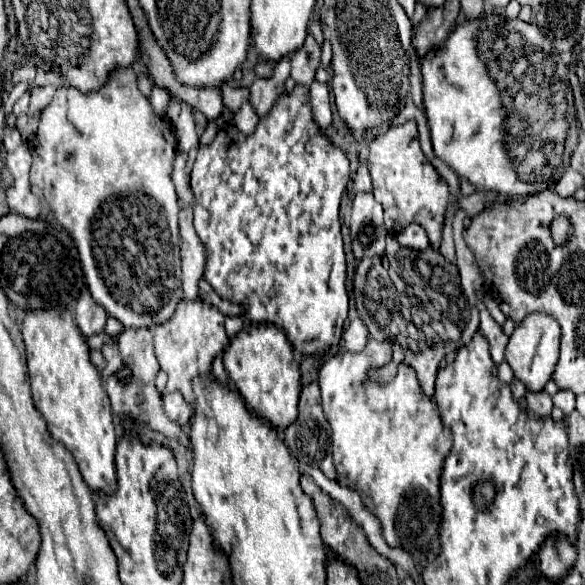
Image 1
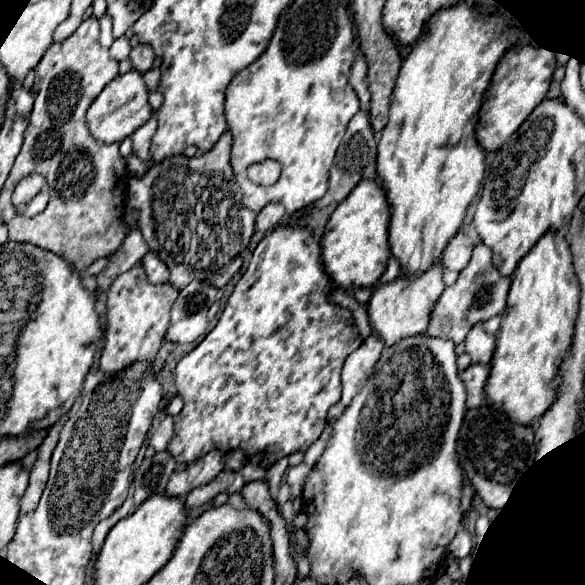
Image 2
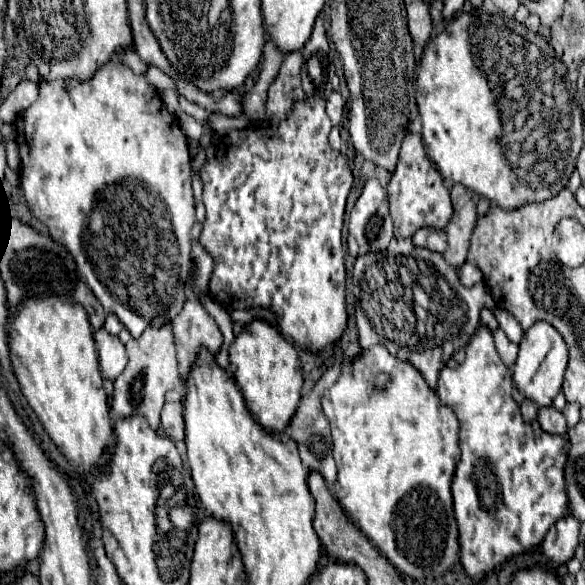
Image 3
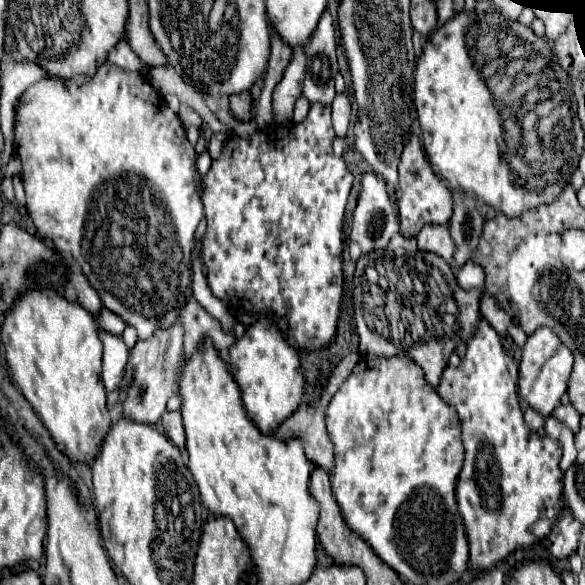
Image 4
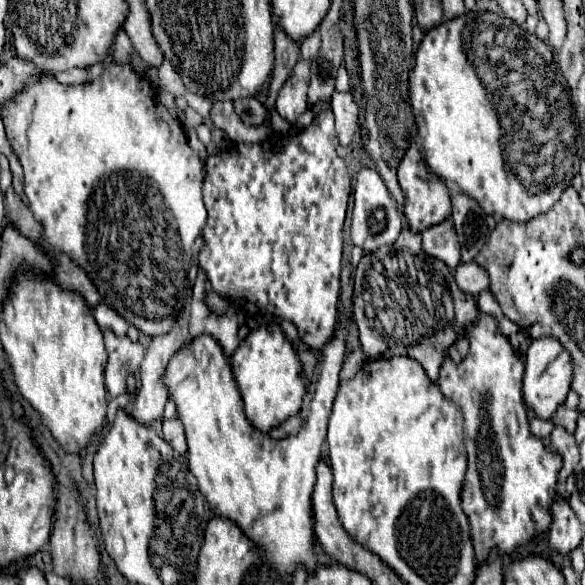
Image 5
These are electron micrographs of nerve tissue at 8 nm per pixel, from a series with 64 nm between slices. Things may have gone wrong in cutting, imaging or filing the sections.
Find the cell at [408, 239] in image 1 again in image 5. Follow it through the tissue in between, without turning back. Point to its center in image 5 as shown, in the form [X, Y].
[441, 242]

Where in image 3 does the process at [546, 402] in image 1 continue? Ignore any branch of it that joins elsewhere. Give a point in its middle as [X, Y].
[553, 422]

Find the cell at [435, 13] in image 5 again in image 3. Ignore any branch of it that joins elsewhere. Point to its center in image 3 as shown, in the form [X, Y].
[419, 13]

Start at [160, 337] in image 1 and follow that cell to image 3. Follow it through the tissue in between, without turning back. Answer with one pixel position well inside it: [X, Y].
[194, 327]

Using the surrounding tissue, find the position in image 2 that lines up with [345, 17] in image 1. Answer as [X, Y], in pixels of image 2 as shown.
[102, 498]

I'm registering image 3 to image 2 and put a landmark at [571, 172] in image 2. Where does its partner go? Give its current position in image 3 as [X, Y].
[121, 543]

